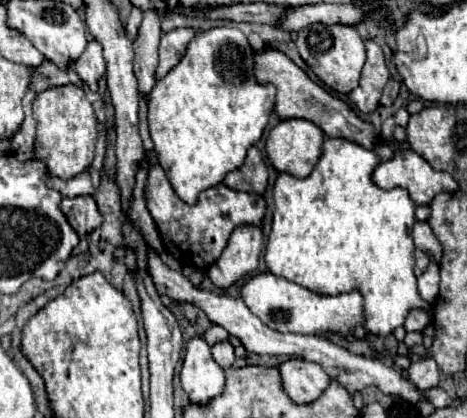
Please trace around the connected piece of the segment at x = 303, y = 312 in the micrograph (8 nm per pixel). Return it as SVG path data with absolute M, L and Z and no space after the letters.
M261 273L261 275L255 275L251 277L243 289L241 289L241 295L243 295L243 301L245 305L267 325L267 327L273 327L275 331L281 331L281 333L303 333L303 335L317 335L317 337L327 337L331 333L335 335L353 335L357 339L365 339L367 337L367 331L365 331L365 315L363 315L363 297L357 289L349 291L349 293L339 293L339 295L319 295L319 293L313 293L293 281L287 281L283 277L277 277L273 273Z

